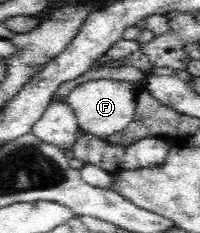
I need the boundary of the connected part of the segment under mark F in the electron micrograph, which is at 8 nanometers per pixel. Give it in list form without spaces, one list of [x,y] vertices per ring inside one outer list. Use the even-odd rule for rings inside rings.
[[[106,78],[89,80],[74,88],[67,96],[66,101],[70,103],[79,126],[84,129],[84,132],[106,140],[111,134],[124,130],[134,120],[136,94],[141,88],[140,82]]]

